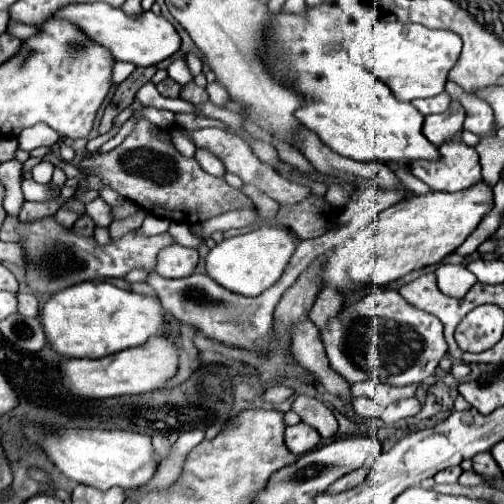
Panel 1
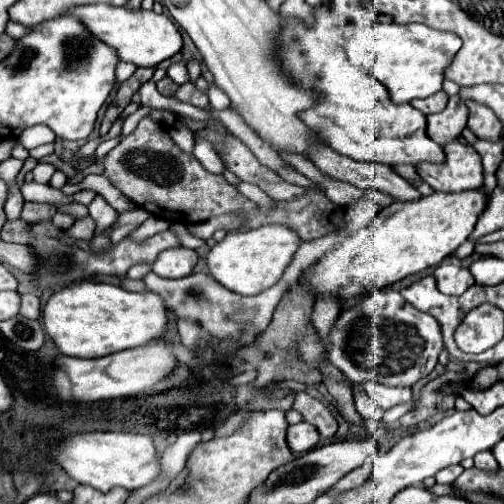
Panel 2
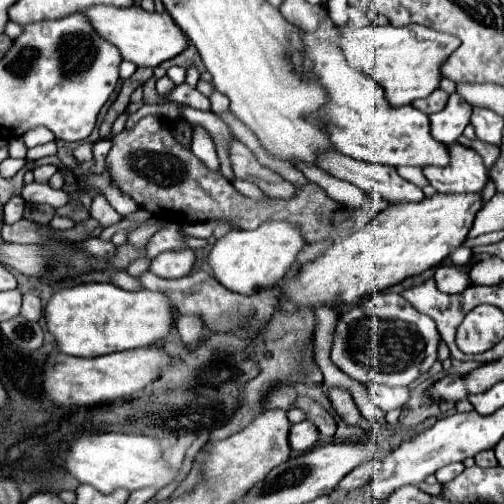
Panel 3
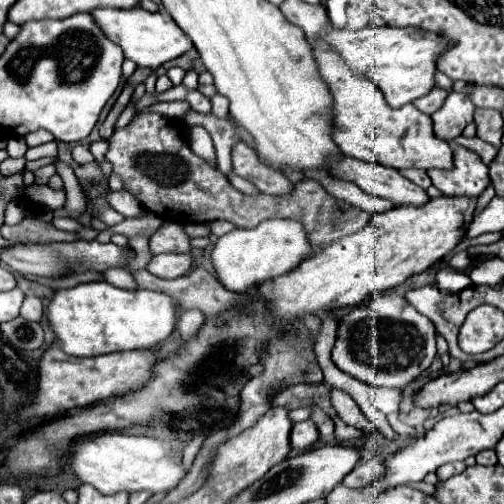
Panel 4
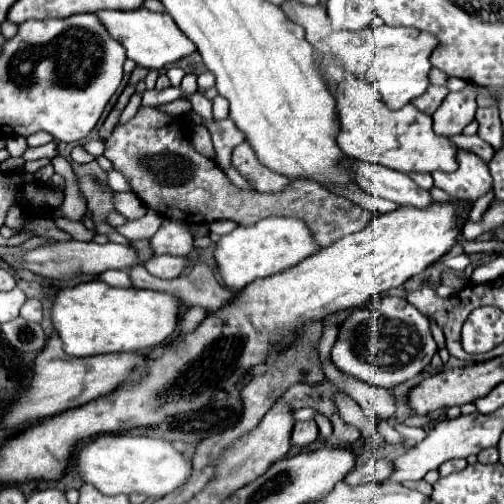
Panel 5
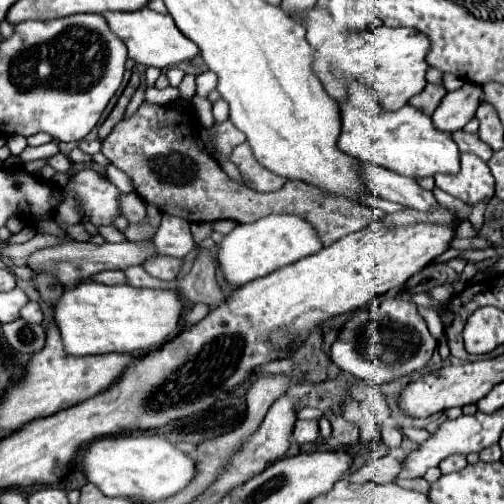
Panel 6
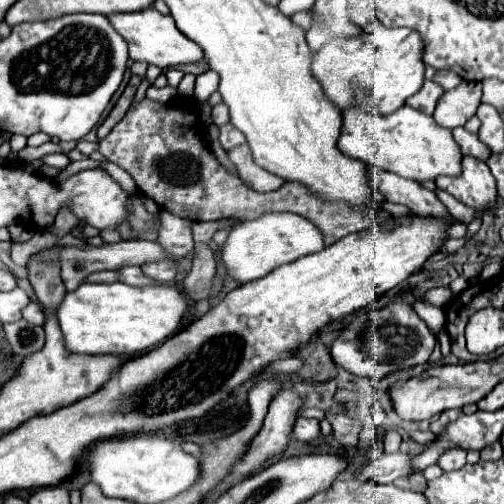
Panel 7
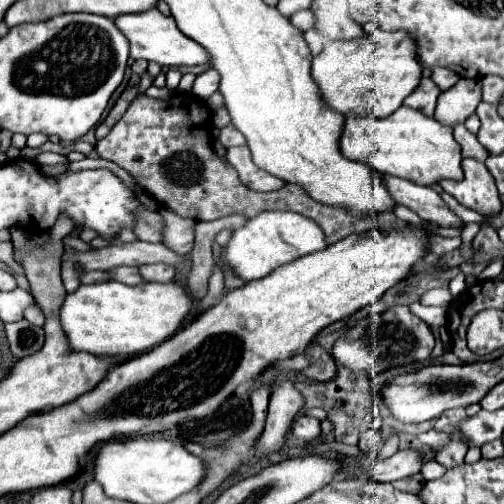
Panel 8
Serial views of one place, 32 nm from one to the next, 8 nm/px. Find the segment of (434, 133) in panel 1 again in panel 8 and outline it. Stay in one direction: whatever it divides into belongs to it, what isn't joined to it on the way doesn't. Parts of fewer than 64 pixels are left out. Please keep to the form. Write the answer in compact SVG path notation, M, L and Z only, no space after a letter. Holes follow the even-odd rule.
M460 78L452 88L440 94L434 118L440 120L442 124L454 126L458 122L464 122L480 102L482 102L482 82Z

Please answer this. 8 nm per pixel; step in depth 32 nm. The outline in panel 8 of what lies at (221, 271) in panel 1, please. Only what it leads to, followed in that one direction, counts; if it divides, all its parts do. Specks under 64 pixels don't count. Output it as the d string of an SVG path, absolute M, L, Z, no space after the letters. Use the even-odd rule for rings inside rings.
M266 210L266 212L260 212L256 218L250 218L244 228L232 232L232 238L226 246L226 262L236 276L244 280L258 280L268 276L276 268L290 264L316 250L324 250L326 246L328 244L326 244L324 232L310 218L292 214L292 212Z

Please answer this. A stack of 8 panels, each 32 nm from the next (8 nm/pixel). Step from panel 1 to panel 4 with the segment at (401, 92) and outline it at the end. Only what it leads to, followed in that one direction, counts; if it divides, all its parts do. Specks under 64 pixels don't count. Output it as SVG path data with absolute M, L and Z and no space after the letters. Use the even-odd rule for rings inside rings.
M366 26L362 30L336 30L324 36L324 48L332 48L352 72L360 72L372 80L384 94L390 108L424 96L434 86L434 60L446 50L446 40L438 34L420 28L392 28L392 26Z

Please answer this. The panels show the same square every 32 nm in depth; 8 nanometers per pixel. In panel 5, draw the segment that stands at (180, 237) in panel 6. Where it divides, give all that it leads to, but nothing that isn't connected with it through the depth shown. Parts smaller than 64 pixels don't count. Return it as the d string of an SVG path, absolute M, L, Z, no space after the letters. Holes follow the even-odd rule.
M164 218L160 230L150 238L150 246L154 254L188 256L194 248L194 238L184 220Z

